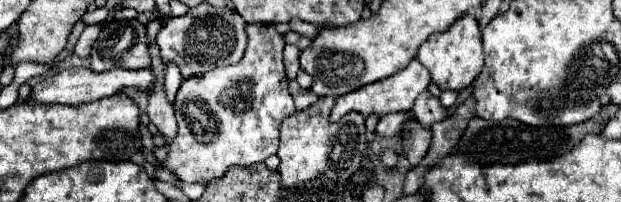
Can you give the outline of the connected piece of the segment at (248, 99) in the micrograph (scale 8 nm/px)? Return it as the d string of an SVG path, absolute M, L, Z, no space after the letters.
M247 25L249 45L243 59L227 69L213 69L205 77L183 81L177 99L175 115L179 123L179 133L175 143L169 147L167 161L163 167L171 171L177 179L185 183L211 183L221 179L233 165L251 167L253 163L263 163L269 155L277 153L279 147L279 125L285 117L295 111L293 97L287 91L287 75L283 67L283 35L275 31L275 25Z

